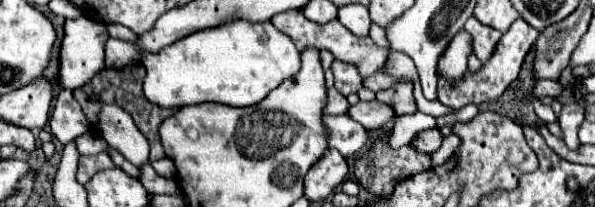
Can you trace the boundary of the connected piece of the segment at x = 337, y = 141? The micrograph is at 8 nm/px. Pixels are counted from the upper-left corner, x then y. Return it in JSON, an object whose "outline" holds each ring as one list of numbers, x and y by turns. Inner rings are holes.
{"outline":[[347,114,337,118,325,116,325,128,329,130,329,148,339,150,345,158,357,154,369,140,367,130]]}

